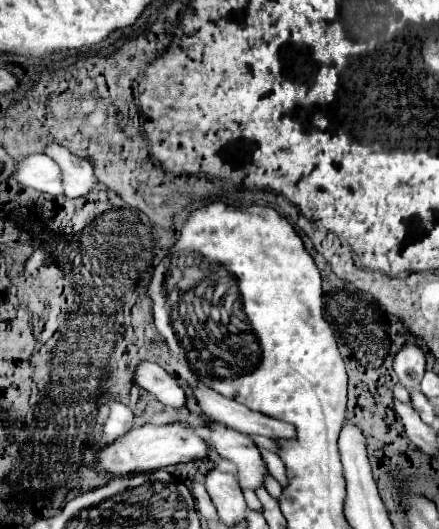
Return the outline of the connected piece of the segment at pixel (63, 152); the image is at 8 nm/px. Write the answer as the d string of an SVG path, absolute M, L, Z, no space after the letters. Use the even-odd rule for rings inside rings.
M48 145L46 153L52 159L56 159L56 163L60 163L60 167L62 167L66 197L72 197L72 199L88 197L90 193L94 193L98 189L98 179L94 175L92 163L88 159L76 157L60 145Z

